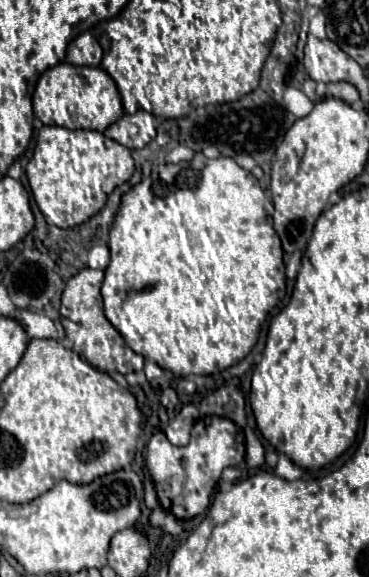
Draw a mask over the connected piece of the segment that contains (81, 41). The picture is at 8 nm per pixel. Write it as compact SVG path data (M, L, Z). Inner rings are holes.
M82 32L68 44L66 62L74 66L100 66L102 48L92 32Z

